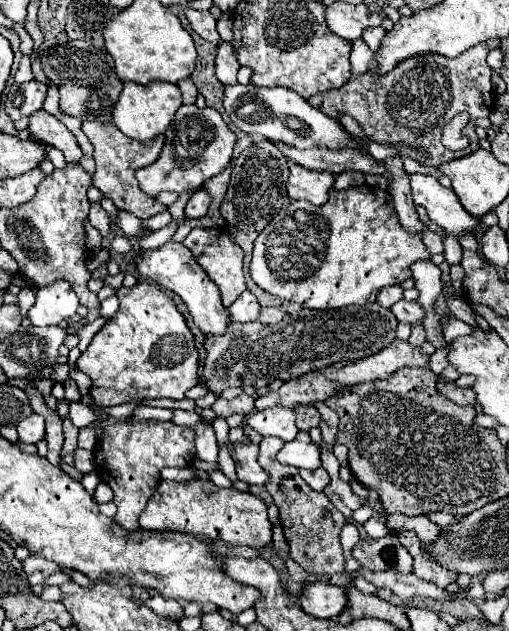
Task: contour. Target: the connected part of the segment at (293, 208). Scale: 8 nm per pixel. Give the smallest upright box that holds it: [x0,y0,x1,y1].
[251,185,429,309]

